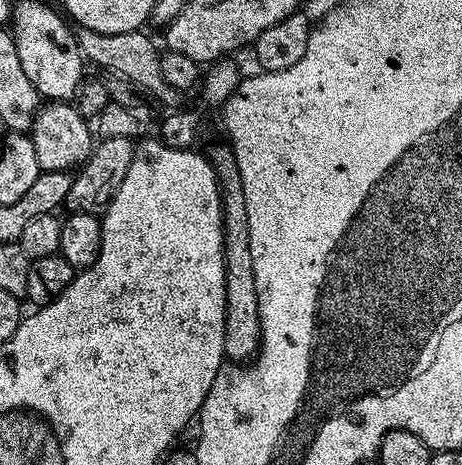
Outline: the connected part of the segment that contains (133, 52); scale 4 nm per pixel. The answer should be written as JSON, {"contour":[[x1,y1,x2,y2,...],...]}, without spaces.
{"contour":[[78,28,75,33,77,46,81,48,81,56,86,62,94,61,99,68,109,73,119,75,127,79,142,94,158,97,165,105,173,105,179,97,178,90,173,89,163,79,163,67,161,66,162,50,145,34,145,31,136,33,120,33,119,35,107,35,99,31]]}

